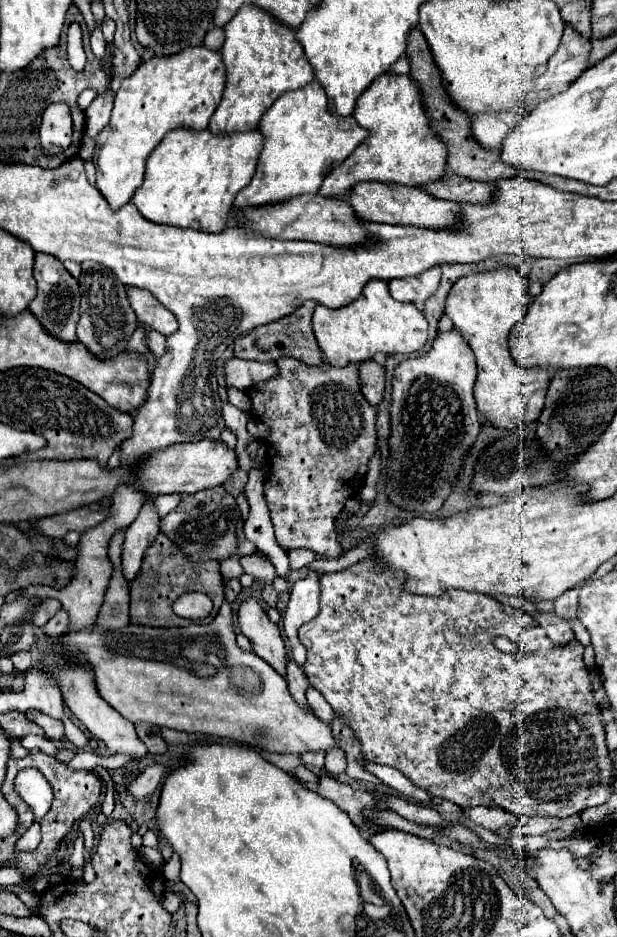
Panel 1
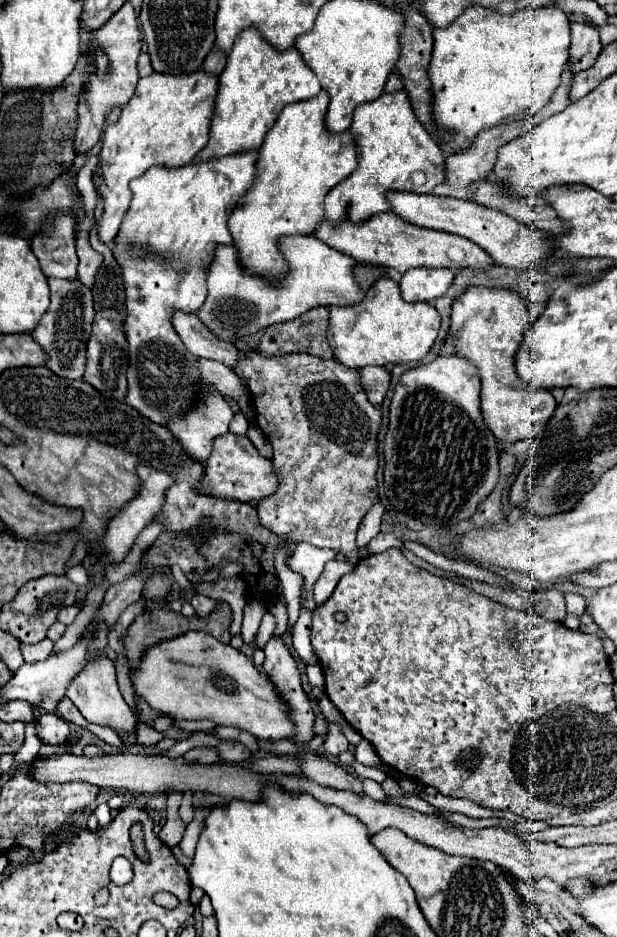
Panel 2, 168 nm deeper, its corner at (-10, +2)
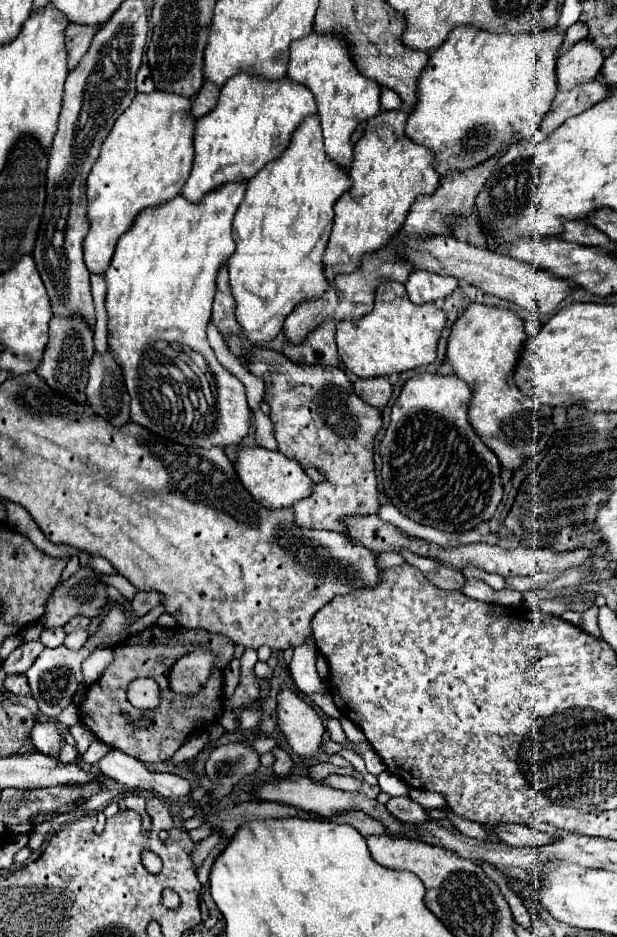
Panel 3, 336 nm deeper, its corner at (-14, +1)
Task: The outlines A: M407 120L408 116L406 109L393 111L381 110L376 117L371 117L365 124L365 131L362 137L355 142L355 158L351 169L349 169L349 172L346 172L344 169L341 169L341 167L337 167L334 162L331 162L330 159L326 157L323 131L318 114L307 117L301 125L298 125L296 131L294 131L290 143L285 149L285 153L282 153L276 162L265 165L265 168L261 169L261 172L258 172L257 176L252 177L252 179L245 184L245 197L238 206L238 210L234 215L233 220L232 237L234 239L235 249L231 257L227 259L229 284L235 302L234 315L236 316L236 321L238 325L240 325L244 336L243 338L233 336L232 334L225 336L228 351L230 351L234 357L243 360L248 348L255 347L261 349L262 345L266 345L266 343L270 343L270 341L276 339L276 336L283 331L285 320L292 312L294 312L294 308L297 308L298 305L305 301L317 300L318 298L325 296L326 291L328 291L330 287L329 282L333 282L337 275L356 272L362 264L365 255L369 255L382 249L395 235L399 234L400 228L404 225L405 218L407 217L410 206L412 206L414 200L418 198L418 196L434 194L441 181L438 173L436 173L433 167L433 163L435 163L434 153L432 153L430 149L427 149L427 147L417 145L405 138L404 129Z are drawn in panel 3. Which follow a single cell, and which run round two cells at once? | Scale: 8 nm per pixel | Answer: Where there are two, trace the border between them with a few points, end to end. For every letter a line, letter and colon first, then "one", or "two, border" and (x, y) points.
A: two, border (349, 172), (350, 185), (333, 205), (333, 224), (322, 255), (324, 275), (329, 281)

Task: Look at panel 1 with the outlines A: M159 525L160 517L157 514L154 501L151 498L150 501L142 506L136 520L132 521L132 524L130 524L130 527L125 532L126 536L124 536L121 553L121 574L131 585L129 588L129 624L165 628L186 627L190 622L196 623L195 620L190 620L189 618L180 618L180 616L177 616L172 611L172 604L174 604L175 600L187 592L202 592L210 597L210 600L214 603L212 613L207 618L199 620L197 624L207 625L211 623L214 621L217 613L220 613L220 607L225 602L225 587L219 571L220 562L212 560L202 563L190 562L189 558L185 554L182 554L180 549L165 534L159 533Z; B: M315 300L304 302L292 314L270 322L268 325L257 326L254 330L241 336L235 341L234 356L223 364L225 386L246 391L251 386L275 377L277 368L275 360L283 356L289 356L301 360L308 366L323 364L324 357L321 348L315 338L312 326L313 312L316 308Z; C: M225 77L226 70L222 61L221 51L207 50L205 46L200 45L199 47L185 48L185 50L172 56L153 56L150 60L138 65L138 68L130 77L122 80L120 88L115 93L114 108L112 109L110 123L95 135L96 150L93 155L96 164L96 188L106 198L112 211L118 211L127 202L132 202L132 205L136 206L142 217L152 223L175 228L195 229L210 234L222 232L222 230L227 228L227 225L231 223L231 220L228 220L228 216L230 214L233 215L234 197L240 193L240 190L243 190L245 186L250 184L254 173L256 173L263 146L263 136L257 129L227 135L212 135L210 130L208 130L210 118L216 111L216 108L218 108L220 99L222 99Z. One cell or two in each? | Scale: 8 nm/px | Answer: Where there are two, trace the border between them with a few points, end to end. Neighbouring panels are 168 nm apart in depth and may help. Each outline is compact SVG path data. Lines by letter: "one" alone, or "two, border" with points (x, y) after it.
A: two, border (158, 532), (155, 540), (145, 550), (138, 575), (130, 582)
B: two, border (234, 356), (256, 361), (274, 362)
C: two, border (207, 129), (177, 127), (169, 131), (147, 156), (142, 181), (131, 195), (130, 201)

